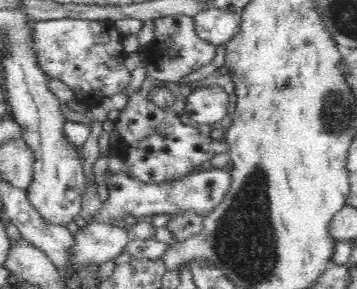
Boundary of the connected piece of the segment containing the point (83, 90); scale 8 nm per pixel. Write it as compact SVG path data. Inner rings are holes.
M27 20L29 49L38 70L48 79L61 80L75 92L74 96L87 107L101 103L104 97L123 94L132 74L125 66L121 45L122 34L112 20Z

